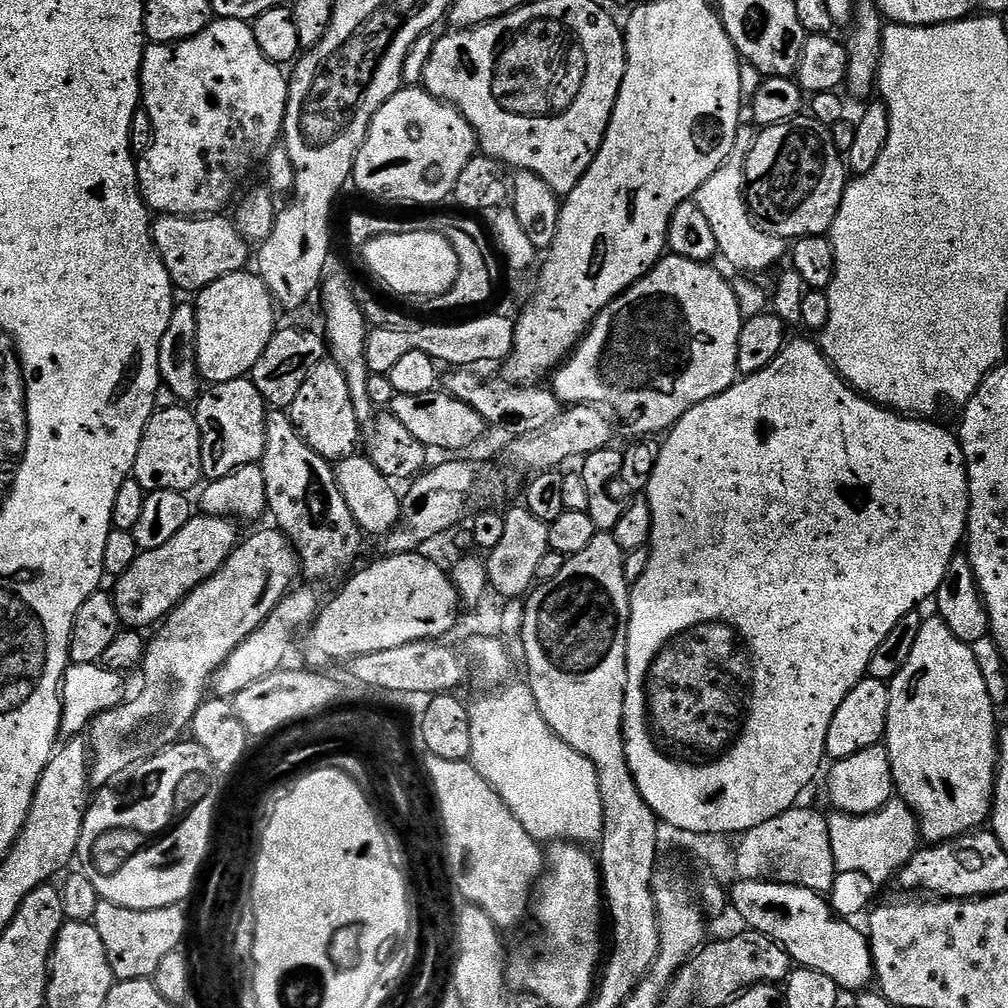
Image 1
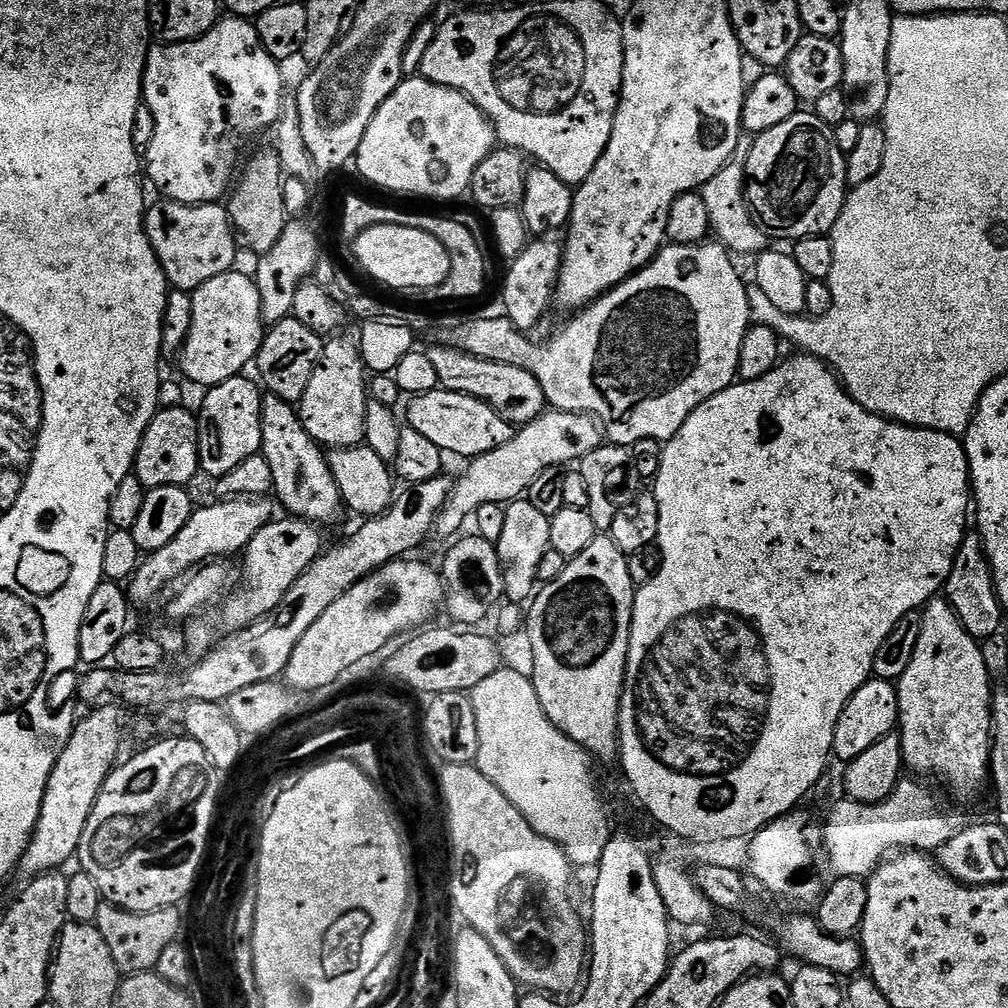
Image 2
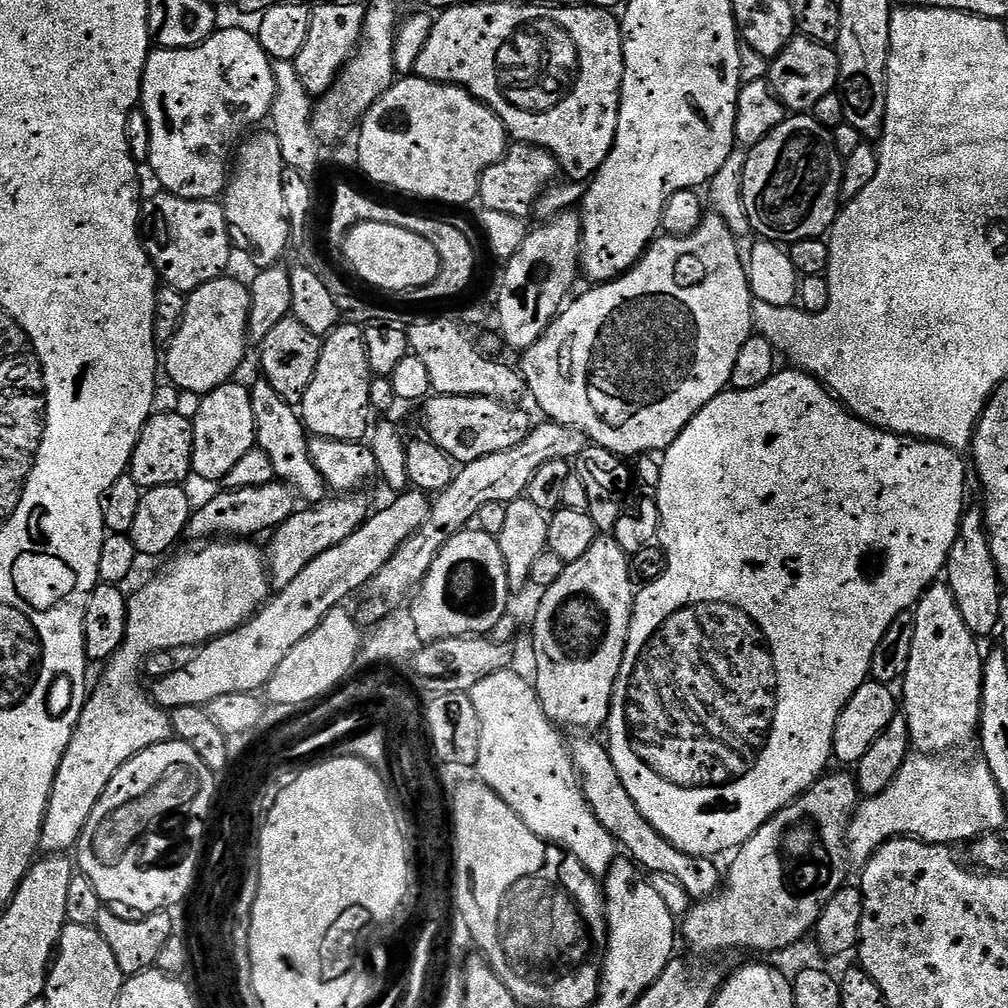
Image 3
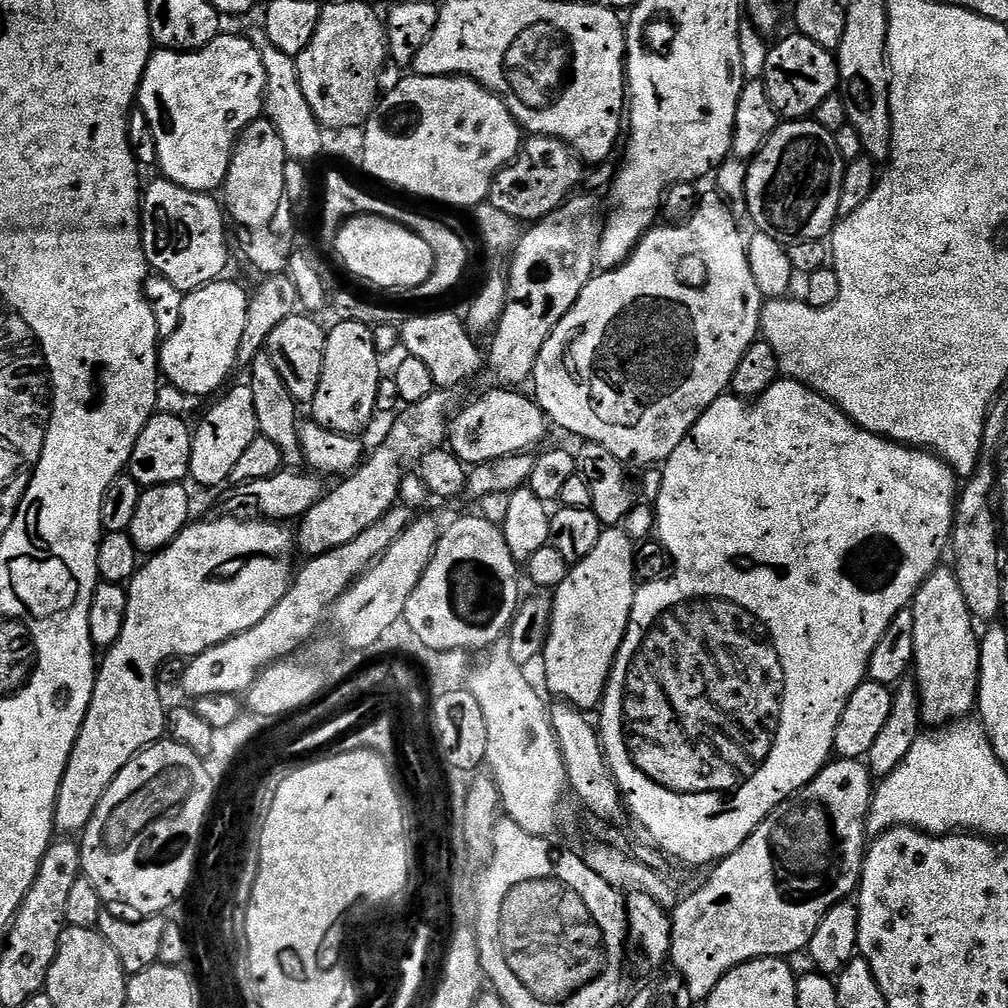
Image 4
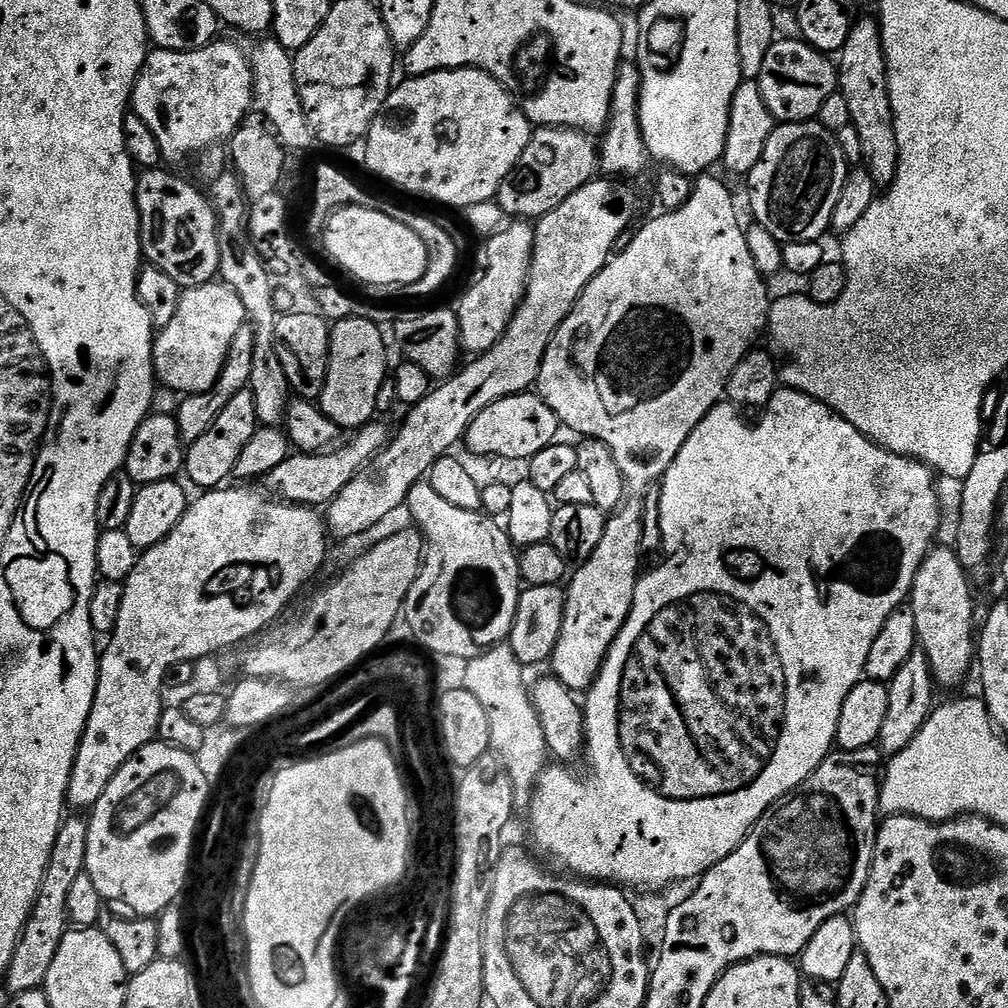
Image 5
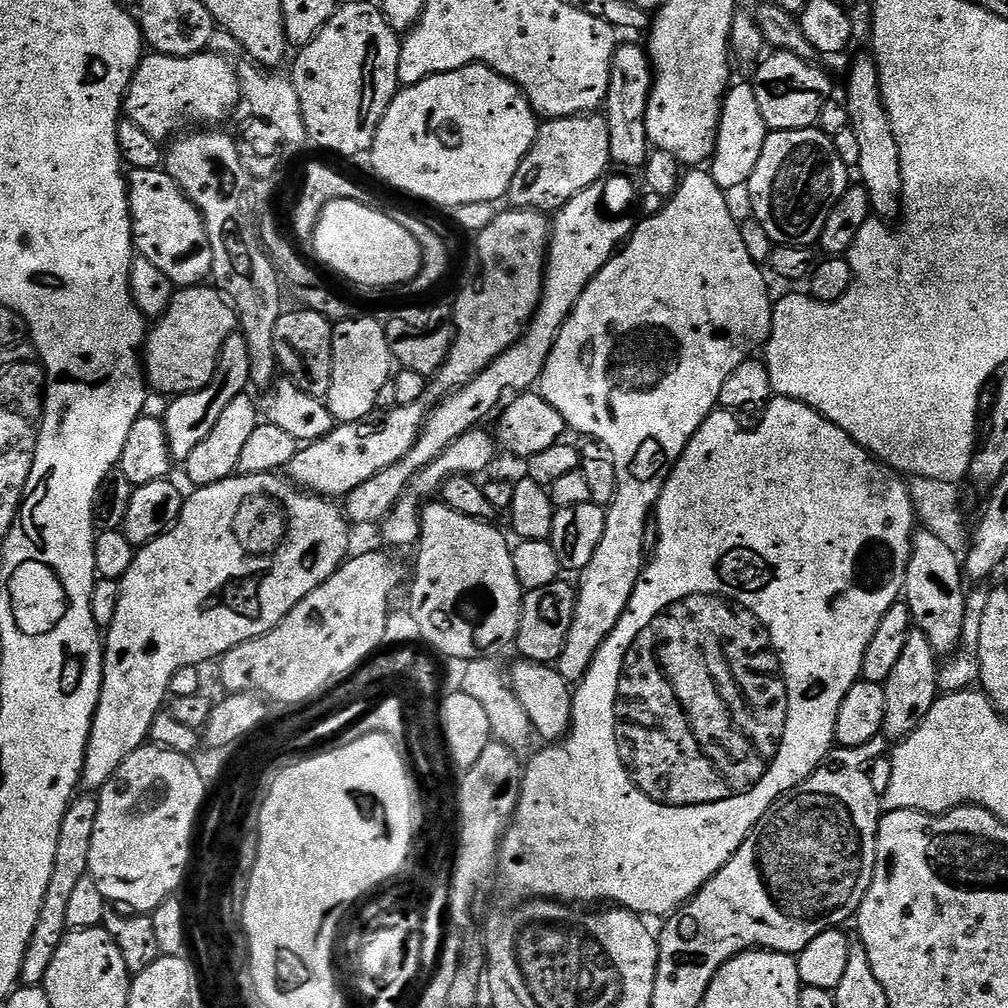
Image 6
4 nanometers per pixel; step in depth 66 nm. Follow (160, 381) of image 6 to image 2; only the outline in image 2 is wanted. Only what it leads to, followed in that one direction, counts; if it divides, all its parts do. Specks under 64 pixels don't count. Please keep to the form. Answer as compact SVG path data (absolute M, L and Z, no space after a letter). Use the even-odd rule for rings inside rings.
M240 271L218 274L218 278L210 278L210 282L198 286L191 293L190 334L178 353L178 361L185 378L192 384L201 384L204 390L241 375L244 367L255 361L266 335L262 298L256 281L249 273L247 276Z

